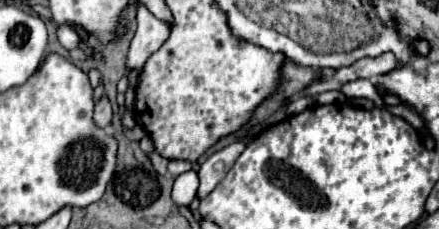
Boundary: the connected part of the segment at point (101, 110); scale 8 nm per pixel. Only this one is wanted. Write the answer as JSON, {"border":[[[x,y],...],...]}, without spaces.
{"border":[[[103,95],[97,103],[95,103],[95,123],[99,127],[107,127],[111,123],[111,103],[107,99],[107,95]]]}

